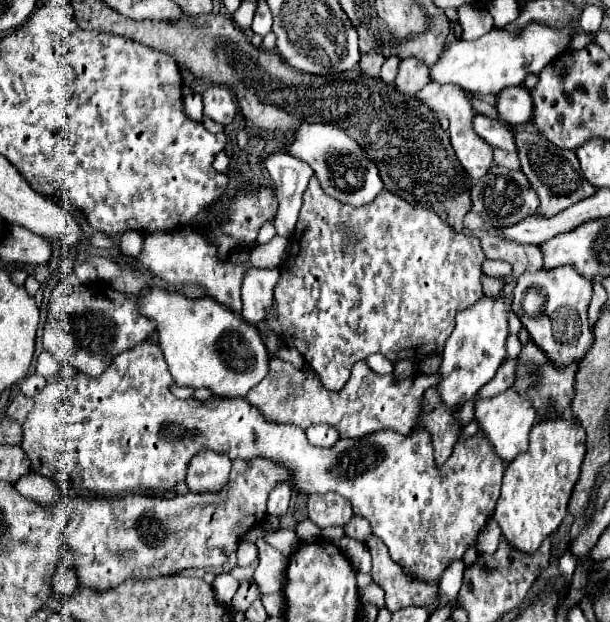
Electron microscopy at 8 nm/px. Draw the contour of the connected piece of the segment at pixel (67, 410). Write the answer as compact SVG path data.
M140 342L138 346L126 350L124 354L120 354L118 358L114 358L114 362L110 364L110 368L100 376L100 378L90 378L86 374L70 374L62 380L56 380L56 382L48 382L42 390L42 394L38 394L38 398L34 398L36 406L34 410L28 414L28 420L24 424L24 440L22 440L22 448L30 460L30 466L32 466L32 472L40 474L40 476L46 476L46 478L52 478L58 486L62 486L64 492L78 492L78 490L88 490L88 492L94 492L94 494L118 494L122 490L128 490L128 488L146 488L146 490L172 490L176 486L176 482L184 480L186 478L186 468L188 468L188 462L190 458L200 452L200 450L218 450L222 454L228 454L232 460L234 458L244 458L244 460L252 460L252 458L270 458L274 462L282 462L286 464L290 470L294 470L294 478L296 478L296 486L300 492L306 492L306 494L326 494L326 492L338 492L342 494L344 498L348 498L352 502L352 508L354 508L354 514L356 516L362 516L366 518L370 524L372 524L372 532L388 546L390 550L390 556L396 564L402 566L402 570L408 574L408 578L412 580L422 580L422 582L438 582L444 574L444 570L454 562L454 560L462 560L464 558L464 552L476 542L480 530L484 528L486 520L490 518L490 514L494 512L494 506L496 506L496 500L498 500L498 494L500 494L500 486L502 486L502 476L504 476L504 470L506 470L506 464L502 462L502 458L498 458L498 454L494 454L494 450L490 450L490 442L486 442L486 434L482 432L476 432L474 436L466 438L466 440L460 440L456 446L454 446L454 452L452 456L442 464L442 466L436 466L436 460L434 460L434 446L430 442L430 434L426 434L426 430L418 430L414 428L410 434L398 434L394 430L380 430L376 434L366 434L362 438L356 438L356 440L338 440L334 446L330 448L318 448L318 446L312 446L304 434L302 428L298 426L292 426L292 424L272 424L272 422L266 422L264 416L248 404L248 400L244 398L216 398L216 400L208 400L208 402L198 402L198 400L178 400L176 396L172 396L170 392L170 386L172 386L172 374L166 366L166 360L164 360L164 354L162 350L152 344L152 342Z

